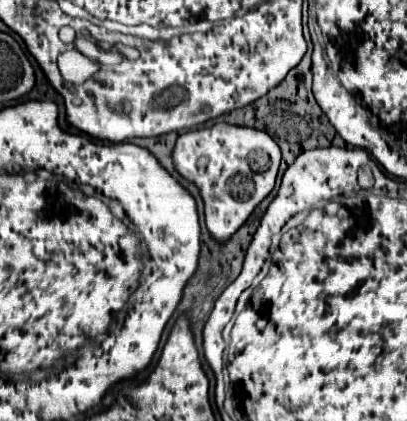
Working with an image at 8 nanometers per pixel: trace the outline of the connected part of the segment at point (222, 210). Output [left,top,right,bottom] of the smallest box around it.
[173,122,281,242]

